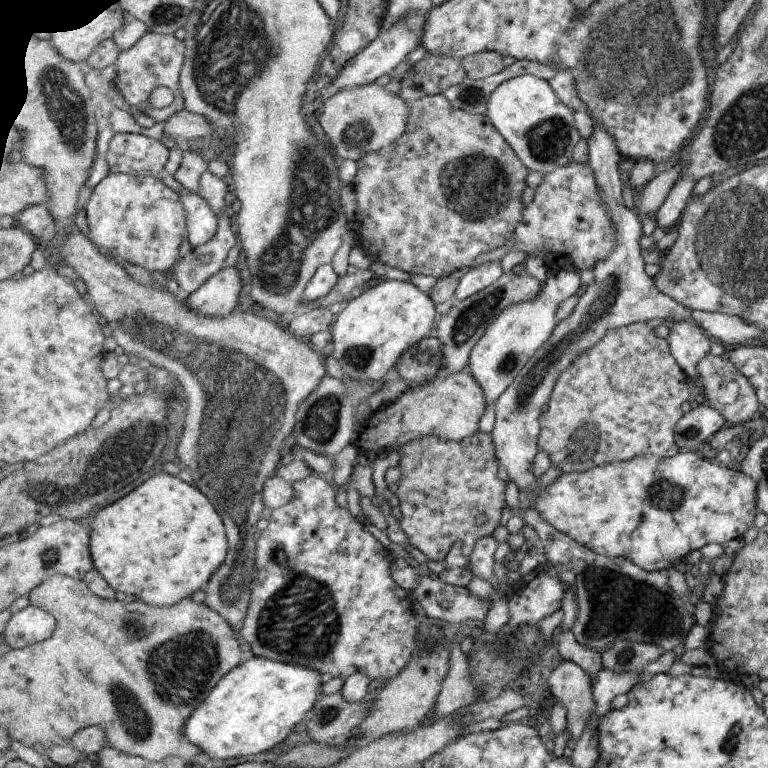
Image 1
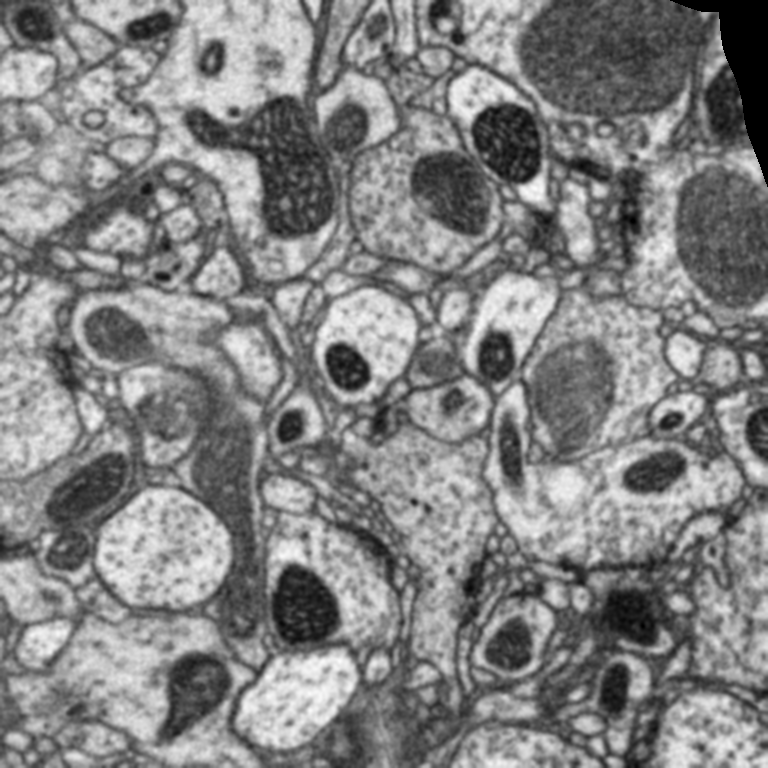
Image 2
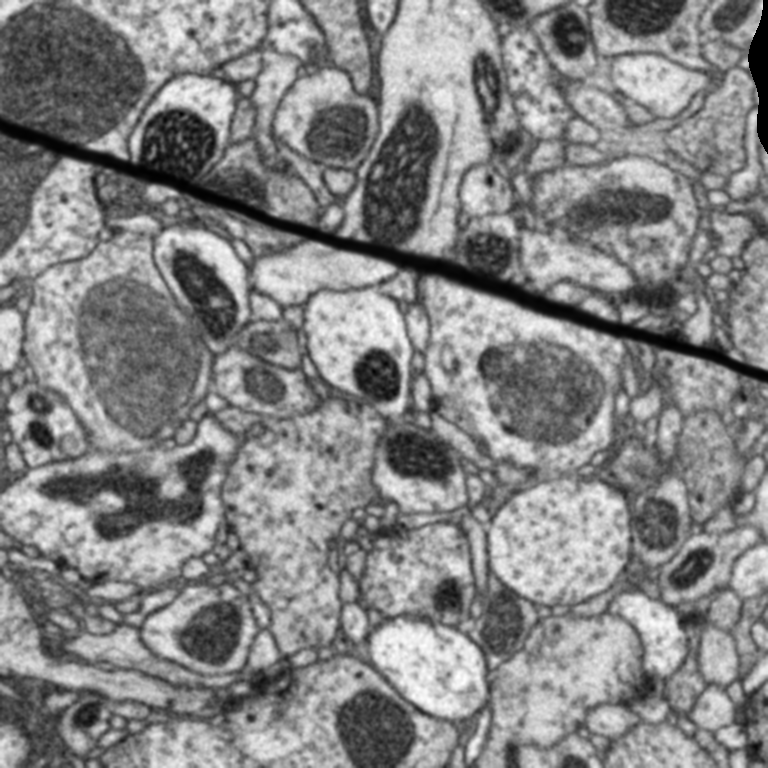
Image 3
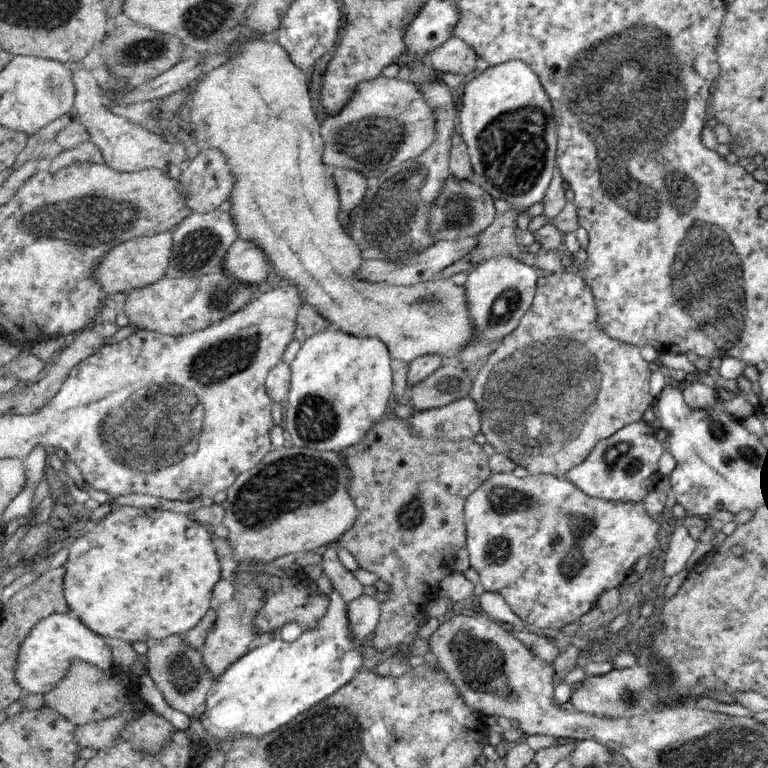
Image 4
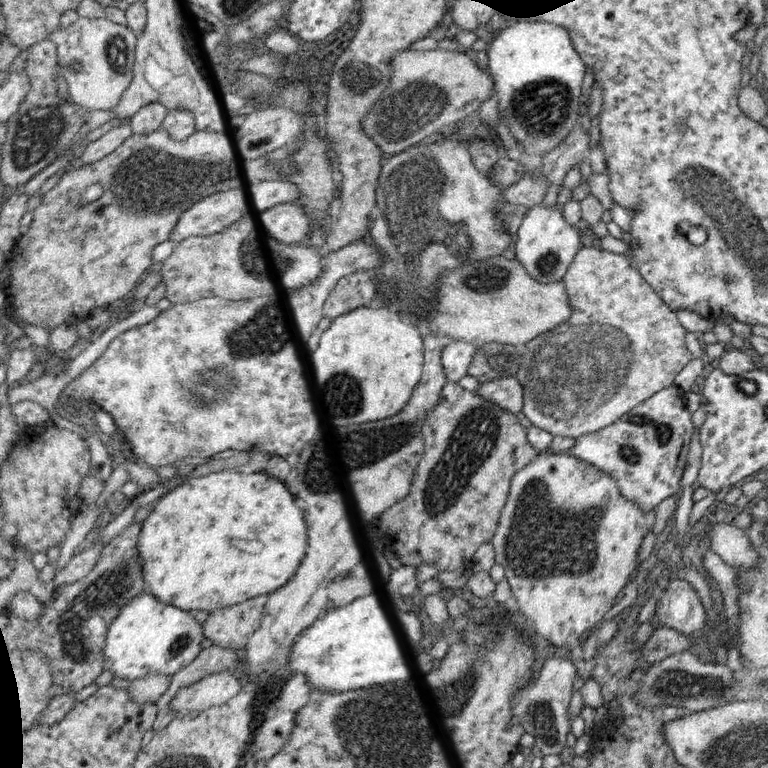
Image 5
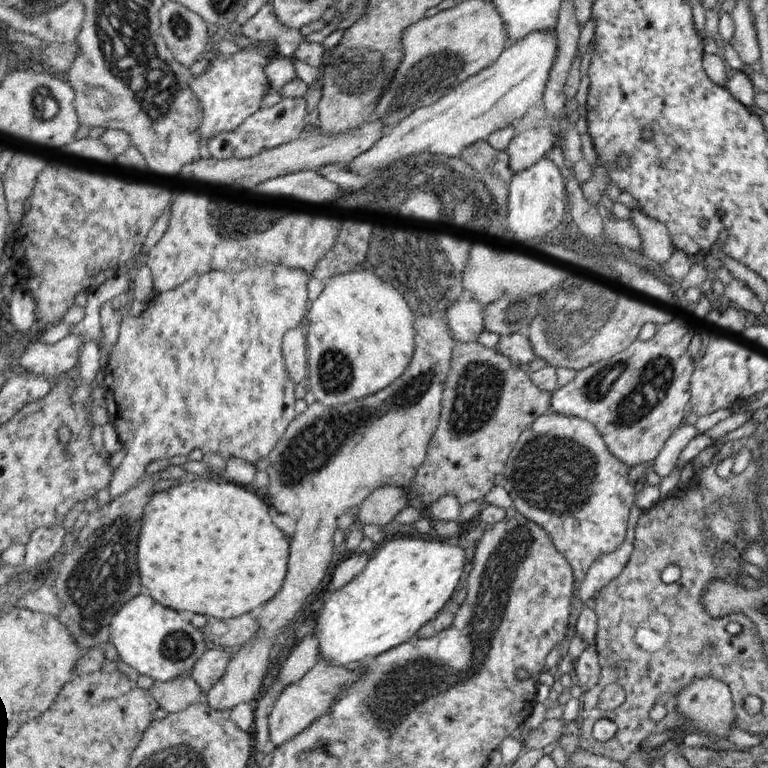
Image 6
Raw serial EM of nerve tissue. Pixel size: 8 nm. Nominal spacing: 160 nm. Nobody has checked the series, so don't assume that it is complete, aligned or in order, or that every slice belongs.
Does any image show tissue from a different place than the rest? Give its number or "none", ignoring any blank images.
none

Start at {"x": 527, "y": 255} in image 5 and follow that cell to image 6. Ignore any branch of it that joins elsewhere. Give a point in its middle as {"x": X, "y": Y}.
{"x": 535, "y": 202}

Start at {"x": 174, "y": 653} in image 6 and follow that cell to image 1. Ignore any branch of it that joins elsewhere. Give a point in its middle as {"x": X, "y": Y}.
{"x": 32, "y": 625}

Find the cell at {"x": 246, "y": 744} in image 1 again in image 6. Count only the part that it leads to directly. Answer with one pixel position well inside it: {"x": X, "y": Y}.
{"x": 407, "y": 584}

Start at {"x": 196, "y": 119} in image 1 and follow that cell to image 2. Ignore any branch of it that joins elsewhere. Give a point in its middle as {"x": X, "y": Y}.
{"x": 132, "y": 152}

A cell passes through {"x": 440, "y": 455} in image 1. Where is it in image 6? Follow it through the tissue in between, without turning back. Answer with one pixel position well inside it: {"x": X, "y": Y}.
{"x": 487, "y": 407}

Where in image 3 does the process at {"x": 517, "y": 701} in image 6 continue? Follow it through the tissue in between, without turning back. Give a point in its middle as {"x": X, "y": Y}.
{"x": 336, "y": 717}

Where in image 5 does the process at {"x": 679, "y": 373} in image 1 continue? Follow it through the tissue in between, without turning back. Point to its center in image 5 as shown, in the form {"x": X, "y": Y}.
{"x": 621, "y": 348}

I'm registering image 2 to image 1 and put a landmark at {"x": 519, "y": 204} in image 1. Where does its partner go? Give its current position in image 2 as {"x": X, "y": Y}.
{"x": 493, "y": 207}

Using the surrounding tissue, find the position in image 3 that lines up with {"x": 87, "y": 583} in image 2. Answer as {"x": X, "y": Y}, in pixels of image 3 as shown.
{"x": 638, "y": 571}

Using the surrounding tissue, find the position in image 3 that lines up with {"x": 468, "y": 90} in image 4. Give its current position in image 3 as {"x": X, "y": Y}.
{"x": 224, "y": 85}

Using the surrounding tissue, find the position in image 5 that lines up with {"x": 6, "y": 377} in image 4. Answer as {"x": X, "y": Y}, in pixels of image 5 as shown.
{"x": 39, "y": 350}

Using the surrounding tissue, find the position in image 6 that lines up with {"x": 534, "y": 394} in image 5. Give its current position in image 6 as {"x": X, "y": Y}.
{"x": 531, "y": 347}

